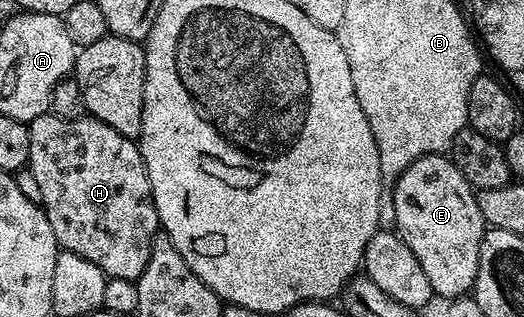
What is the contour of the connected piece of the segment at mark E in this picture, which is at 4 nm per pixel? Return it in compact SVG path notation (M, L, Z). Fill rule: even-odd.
M431 153L406 167L399 179L391 186L390 200L396 216L395 232L414 251L414 259L422 263L422 271L426 271L426 279L430 279L430 287L437 298L451 299L463 297L473 292L478 275L478 255L482 247L482 235L485 231L484 216L478 211L476 202L477 190L458 171L451 156Z

